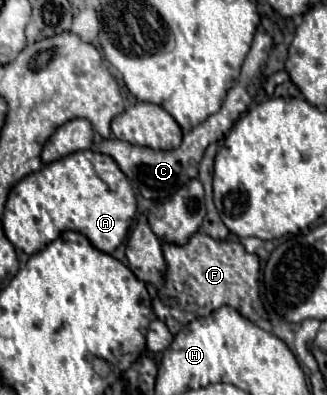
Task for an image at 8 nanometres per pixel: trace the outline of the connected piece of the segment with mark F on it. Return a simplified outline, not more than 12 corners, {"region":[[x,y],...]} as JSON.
{"region":[[195,233],[163,243],[153,313],[173,335],[223,305],[269,321],[257,255]]}

